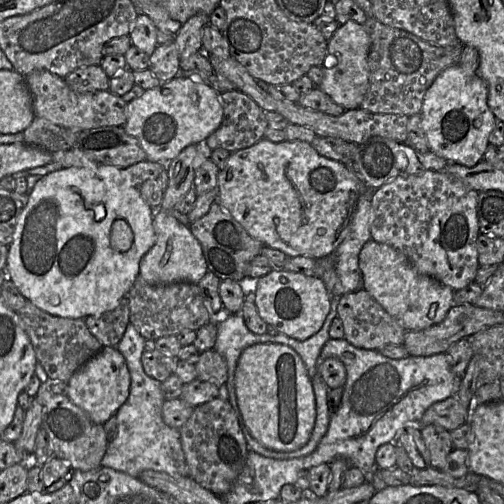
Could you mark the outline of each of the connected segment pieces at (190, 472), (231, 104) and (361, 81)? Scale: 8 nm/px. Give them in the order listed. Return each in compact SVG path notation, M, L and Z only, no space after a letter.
M217 397L196 406L179 431L187 476L218 497L230 492L250 451L231 404Z
M230 90L219 94L223 106L223 119L219 128L204 142L204 145L215 150L222 148L234 152L248 148L264 138L268 127L265 111L248 95L239 90Z
M349 20L339 25L327 44L327 55L322 65L324 76L317 87L345 110L357 109L369 89L370 37L363 25Z

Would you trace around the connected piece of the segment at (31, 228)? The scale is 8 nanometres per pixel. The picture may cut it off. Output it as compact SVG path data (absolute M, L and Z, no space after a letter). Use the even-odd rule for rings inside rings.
M62 167L56 171L49 172L40 176L27 194L26 204L16 222L12 242L8 245L5 273L27 301L50 315L71 319L84 319L94 314L101 314L112 310L131 289L139 275L141 258L156 242L156 233L153 227L154 210L155 208L152 208L141 196L139 187L103 179L91 169L84 167ZM116 219L124 219L131 227L134 236L132 246L124 252L113 249L110 244L110 230L112 223Z

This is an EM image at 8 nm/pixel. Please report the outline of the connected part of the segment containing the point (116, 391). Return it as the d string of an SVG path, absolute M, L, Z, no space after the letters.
M116 347L102 349L79 368L68 381L68 398L81 408L92 422L103 425L125 403L130 391L130 373Z

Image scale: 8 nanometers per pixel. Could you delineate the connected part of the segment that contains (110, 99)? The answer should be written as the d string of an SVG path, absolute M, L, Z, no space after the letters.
M35 70L24 76L31 94L35 116L72 130L85 130L100 126L121 126L126 121L127 103L109 90L78 93L73 91L64 78L47 70Z

